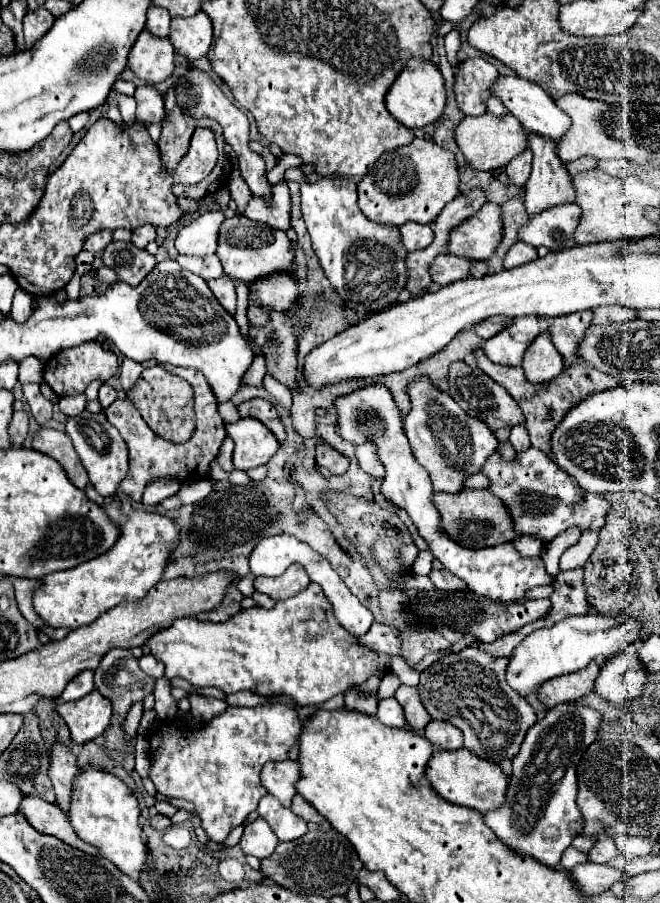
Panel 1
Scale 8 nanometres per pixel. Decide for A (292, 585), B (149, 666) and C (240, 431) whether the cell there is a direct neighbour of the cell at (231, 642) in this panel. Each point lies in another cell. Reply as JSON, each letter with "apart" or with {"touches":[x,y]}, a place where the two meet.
{"A":{"touches":[294,595]},"B":{"touches":[160,661]},"C":"apart"}

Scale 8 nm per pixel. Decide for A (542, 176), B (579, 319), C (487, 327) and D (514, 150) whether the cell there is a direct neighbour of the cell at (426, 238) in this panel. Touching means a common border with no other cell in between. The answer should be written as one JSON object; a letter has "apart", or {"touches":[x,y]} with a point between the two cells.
{"A":"apart","B":"apart","C":"apart","D":"apart"}

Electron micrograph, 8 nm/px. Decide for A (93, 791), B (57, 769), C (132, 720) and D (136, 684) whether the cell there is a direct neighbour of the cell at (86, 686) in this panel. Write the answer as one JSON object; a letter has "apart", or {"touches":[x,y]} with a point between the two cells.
{"A":"apart","B":"apart","C":"apart","D":{"touches":[93,680]}}

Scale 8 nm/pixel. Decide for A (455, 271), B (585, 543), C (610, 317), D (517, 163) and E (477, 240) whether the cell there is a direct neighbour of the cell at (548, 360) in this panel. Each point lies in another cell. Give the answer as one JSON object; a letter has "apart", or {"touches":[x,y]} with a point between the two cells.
{"A":"apart","B":"apart","C":"apart","D":"apart","E":"apart"}

